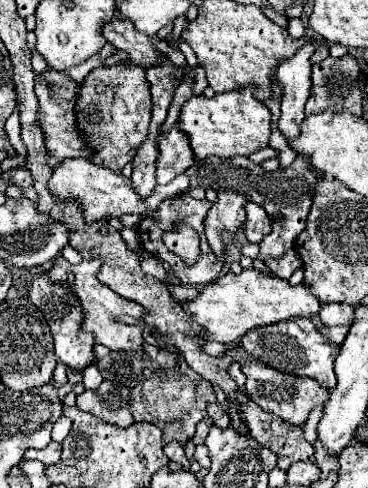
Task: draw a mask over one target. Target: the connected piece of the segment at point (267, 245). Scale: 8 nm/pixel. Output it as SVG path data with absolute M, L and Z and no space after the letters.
M207 156L203 160L197 160L185 174L189 176L191 186L213 188L213 190L233 188L237 192L245 192L253 202L257 202L259 206L265 208L265 212L271 218L273 230L259 244L257 260L261 260L261 262L265 262L269 258L281 258L287 250L293 248L297 236L305 228L305 220L307 220L309 208L311 208L313 186L321 178L319 172L315 168L311 168L309 160L305 160L303 156L297 156L289 168L275 170L275 172L265 172L259 164L253 164L249 158L241 158L241 156L229 158L229 160L221 160L217 156Z

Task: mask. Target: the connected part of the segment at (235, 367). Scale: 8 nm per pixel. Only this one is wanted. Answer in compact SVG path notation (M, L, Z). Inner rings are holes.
M233 362L233 364L227 368L227 372L229 372L229 376L237 382L239 392L241 392L241 394L247 394L247 392L245 392L245 374L241 372L241 364L239 364L239 362Z

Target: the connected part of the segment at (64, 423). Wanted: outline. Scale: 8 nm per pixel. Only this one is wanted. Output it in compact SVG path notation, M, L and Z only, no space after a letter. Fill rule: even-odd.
M61 416L61 418L59 418L55 424L53 424L51 440L55 440L55 442L63 442L63 438L69 434L69 428L71 428L69 418L67 418L67 416Z

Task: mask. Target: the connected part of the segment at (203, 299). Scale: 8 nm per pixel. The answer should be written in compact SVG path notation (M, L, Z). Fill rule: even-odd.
M243 270L241 274L227 272L203 286L193 300L183 300L181 306L203 328L205 340L217 340L221 344L231 344L249 330L265 324L299 316L309 318L319 312L319 300L309 292L307 286L289 286L289 282L277 280L273 274L265 276L257 270Z

